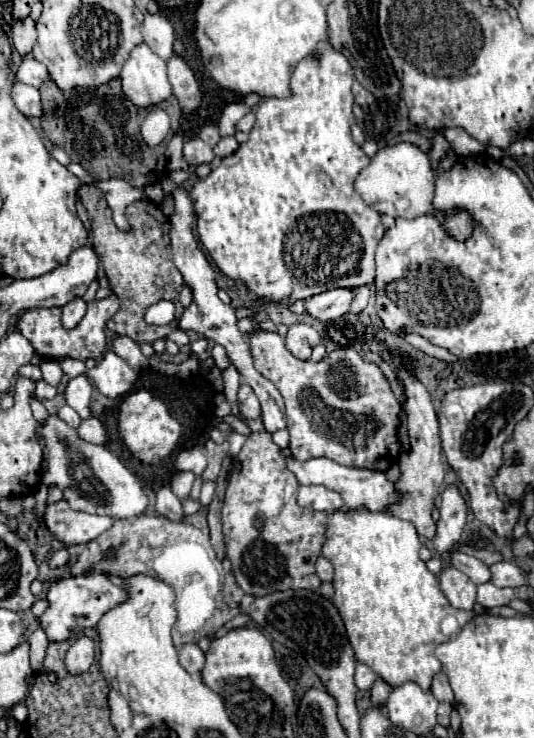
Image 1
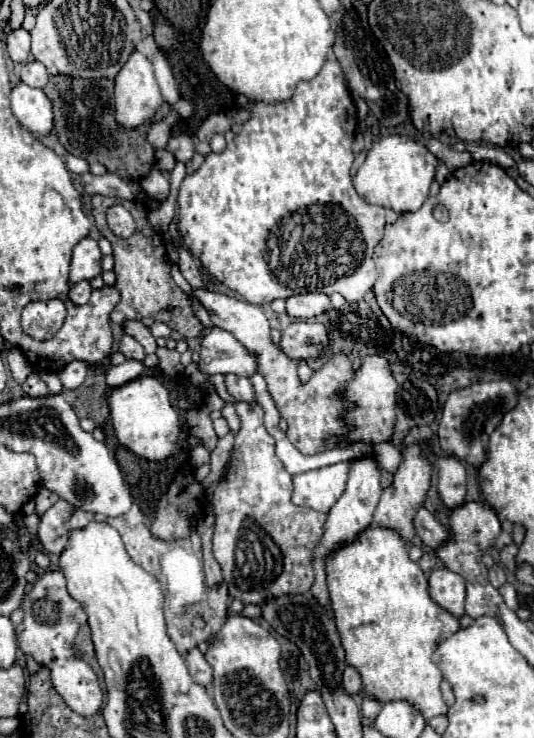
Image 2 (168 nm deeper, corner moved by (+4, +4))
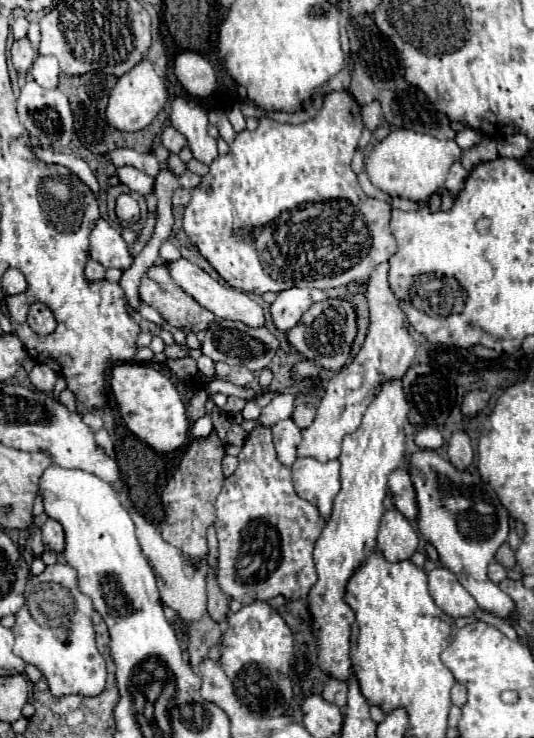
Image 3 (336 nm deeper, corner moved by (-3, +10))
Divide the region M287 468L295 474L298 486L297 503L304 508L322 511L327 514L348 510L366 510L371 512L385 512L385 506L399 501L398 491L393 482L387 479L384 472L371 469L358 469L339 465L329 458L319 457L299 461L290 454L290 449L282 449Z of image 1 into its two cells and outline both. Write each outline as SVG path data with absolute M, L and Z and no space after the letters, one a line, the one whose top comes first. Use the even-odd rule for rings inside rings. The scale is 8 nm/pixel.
M282 449L283 456L287 463L287 468L295 474L297 482L302 485L323 485L327 489L337 491L344 499L345 509L366 510L371 512L385 512L385 506L399 501L398 491L395 491L393 482L387 479L384 472L371 469L358 469L339 465L329 458L319 457L299 461L290 454L290 449Z
M323 485L298 486L297 503L327 514L345 509L343 496Z

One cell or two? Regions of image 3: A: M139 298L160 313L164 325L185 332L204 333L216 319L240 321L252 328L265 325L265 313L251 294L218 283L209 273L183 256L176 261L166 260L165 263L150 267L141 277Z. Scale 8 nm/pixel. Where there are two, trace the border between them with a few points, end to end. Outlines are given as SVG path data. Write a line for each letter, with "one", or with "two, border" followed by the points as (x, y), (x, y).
A: two, border (164, 263), (171, 278), (216, 318)

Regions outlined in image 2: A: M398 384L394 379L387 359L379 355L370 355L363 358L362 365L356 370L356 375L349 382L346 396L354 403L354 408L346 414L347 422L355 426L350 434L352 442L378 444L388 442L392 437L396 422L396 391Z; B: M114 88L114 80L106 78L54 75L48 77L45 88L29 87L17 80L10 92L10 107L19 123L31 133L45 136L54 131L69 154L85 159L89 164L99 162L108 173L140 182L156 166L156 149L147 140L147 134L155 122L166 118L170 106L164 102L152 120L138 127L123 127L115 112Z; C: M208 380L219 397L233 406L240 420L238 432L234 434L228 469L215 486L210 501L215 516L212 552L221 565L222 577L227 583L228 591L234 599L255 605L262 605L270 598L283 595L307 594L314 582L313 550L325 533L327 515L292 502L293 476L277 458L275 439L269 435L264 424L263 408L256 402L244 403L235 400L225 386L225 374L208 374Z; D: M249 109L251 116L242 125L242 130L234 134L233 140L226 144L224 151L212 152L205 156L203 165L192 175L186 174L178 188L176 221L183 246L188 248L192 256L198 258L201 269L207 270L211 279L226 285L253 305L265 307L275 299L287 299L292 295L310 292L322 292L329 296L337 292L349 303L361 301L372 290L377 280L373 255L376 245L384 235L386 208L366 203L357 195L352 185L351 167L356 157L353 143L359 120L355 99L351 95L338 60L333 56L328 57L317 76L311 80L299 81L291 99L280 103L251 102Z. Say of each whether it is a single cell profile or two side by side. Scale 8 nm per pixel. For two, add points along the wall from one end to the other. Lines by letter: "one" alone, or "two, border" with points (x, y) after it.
A: one
B: two, border (42, 88), (44, 95), (51, 104), (53, 130)
C: one
D: one

